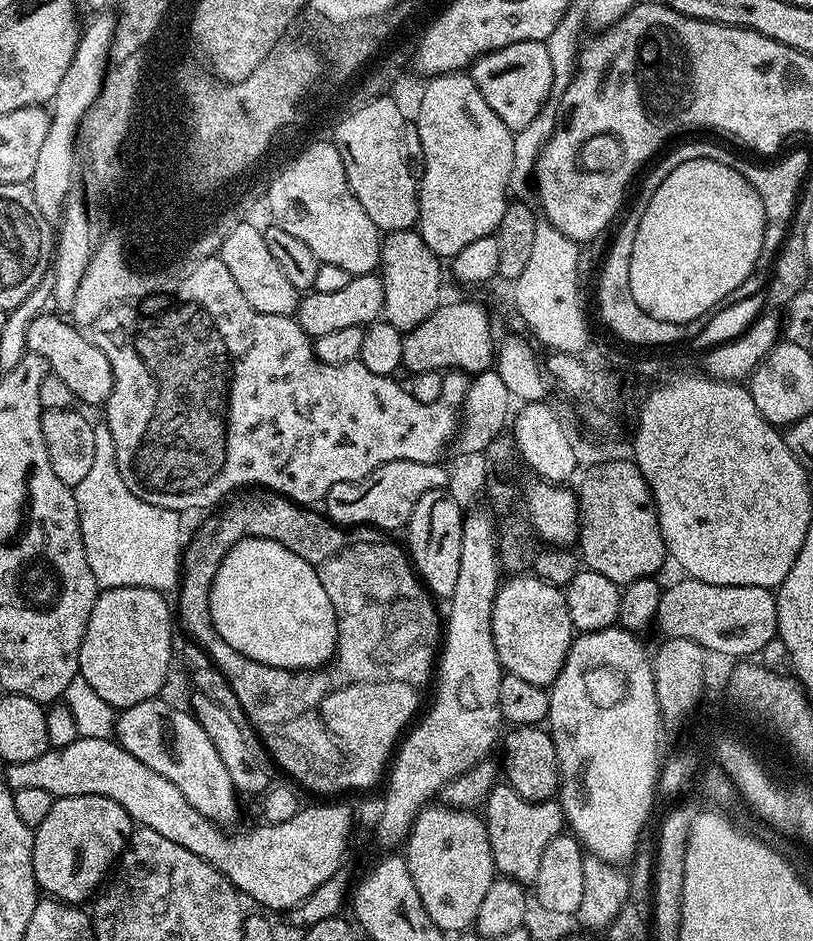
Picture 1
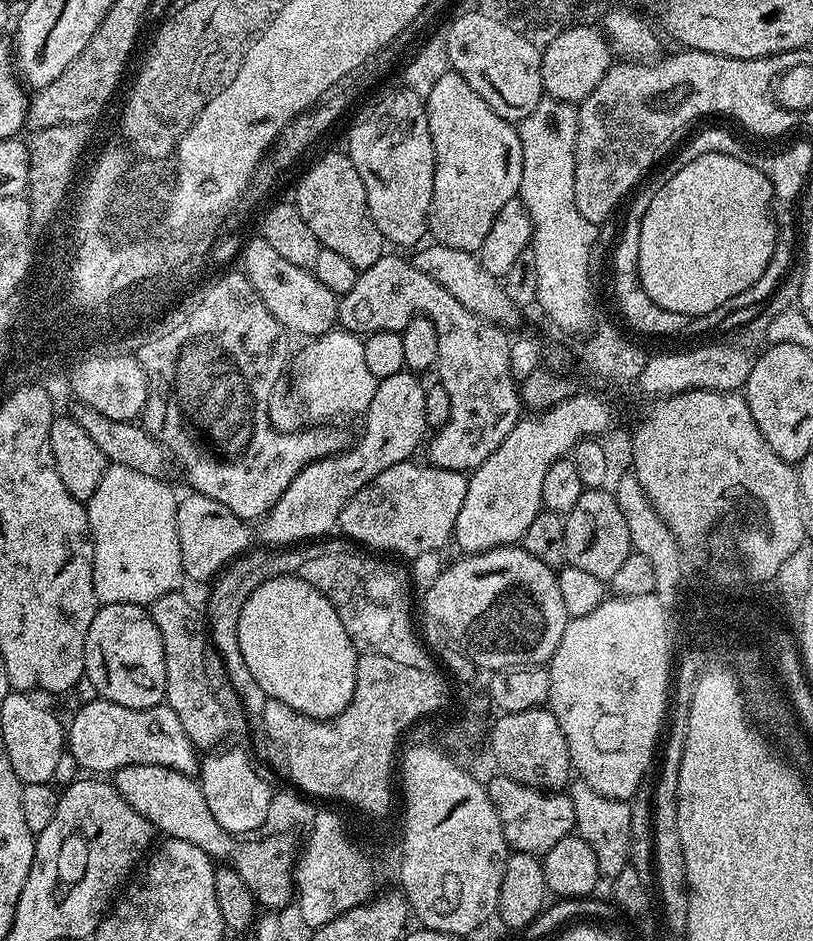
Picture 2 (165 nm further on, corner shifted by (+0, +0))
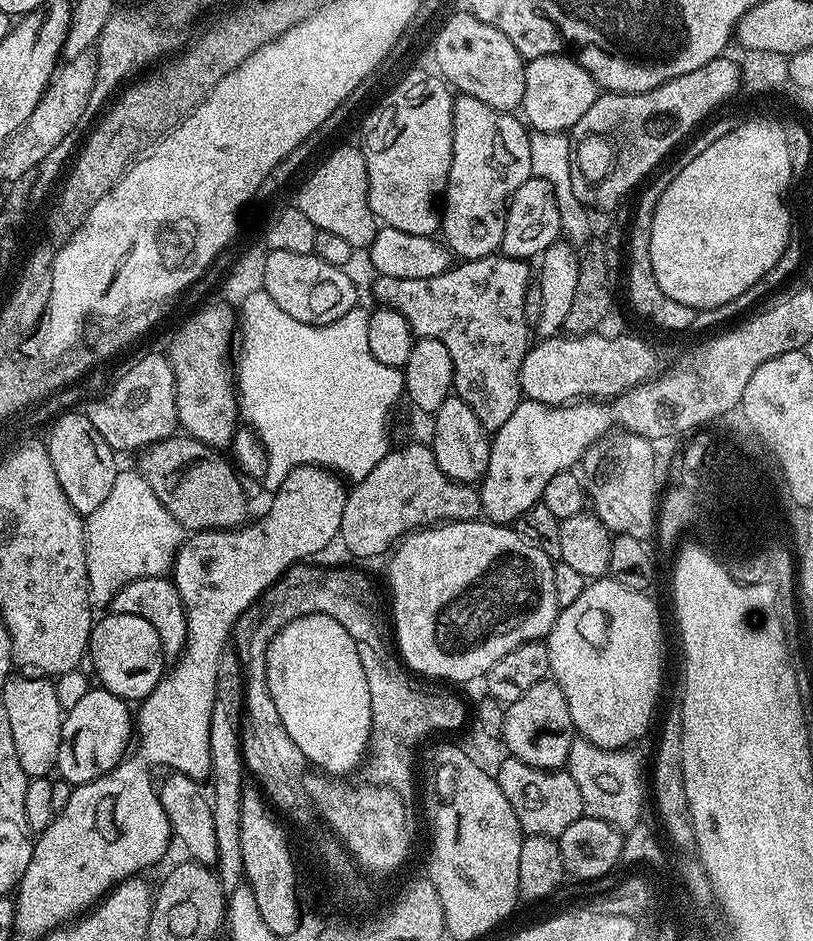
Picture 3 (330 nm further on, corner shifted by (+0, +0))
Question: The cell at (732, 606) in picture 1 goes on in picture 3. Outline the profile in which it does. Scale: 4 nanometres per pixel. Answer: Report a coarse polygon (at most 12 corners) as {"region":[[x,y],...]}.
{"region":[[611,578],[548,632],[572,727],[603,748],[648,732],[664,624]]}

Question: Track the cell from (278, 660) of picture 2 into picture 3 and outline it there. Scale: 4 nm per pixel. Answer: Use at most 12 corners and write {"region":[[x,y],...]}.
{"region":[[326,614],[268,644],[270,698],[309,765],[361,767],[356,639]]}

